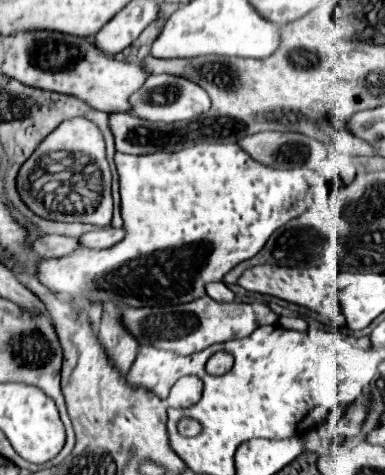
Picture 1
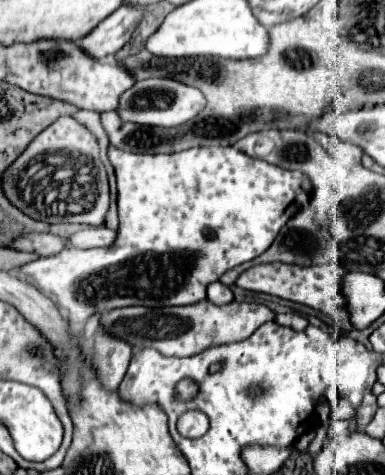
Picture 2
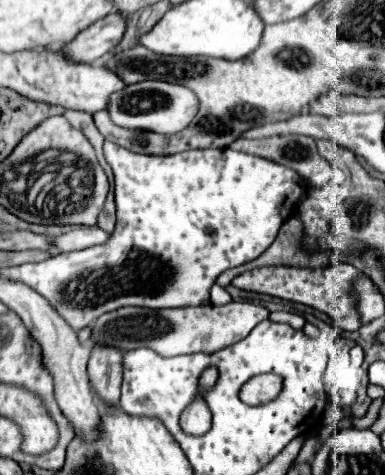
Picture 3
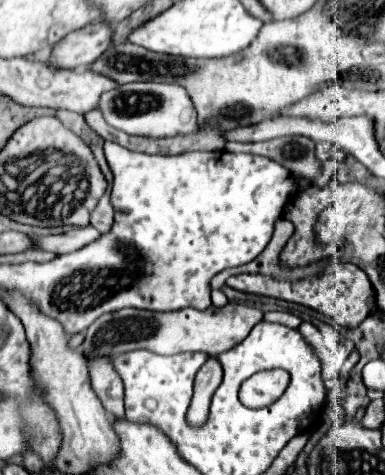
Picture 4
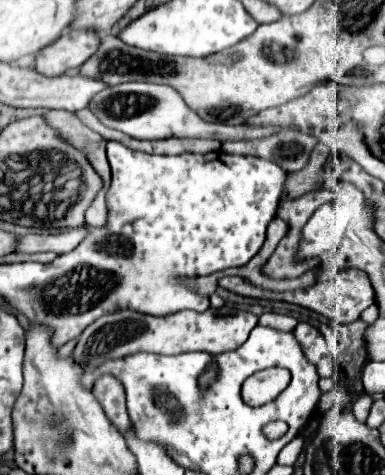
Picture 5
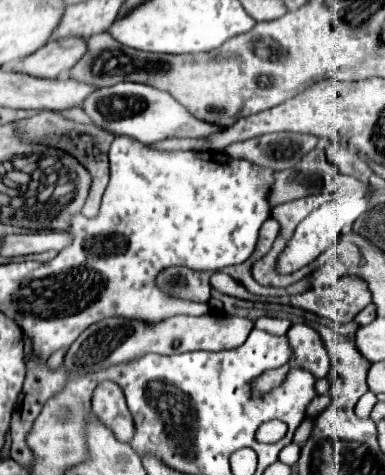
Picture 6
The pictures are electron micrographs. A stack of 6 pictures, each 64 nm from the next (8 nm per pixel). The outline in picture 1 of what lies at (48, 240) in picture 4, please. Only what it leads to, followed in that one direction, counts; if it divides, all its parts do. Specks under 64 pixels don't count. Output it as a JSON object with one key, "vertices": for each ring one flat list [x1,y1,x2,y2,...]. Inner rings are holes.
{"vertices":[[108,226,108,228,98,228,94,232,88,232,88,234,80,236,80,242,86,248,110,248,116,242,120,242,124,236,126,236,124,228]]}

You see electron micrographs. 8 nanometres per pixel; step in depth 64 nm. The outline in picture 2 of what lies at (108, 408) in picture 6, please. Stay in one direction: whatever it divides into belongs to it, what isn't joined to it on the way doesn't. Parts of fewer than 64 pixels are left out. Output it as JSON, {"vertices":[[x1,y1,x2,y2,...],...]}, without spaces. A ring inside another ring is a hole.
{"vertices":[[100,328,96,332,92,364,96,366,96,372,100,374,100,378,104,380,102,382,104,388,120,386,120,382,128,370,132,354,134,354,134,348,128,342,112,336,104,328]]}

